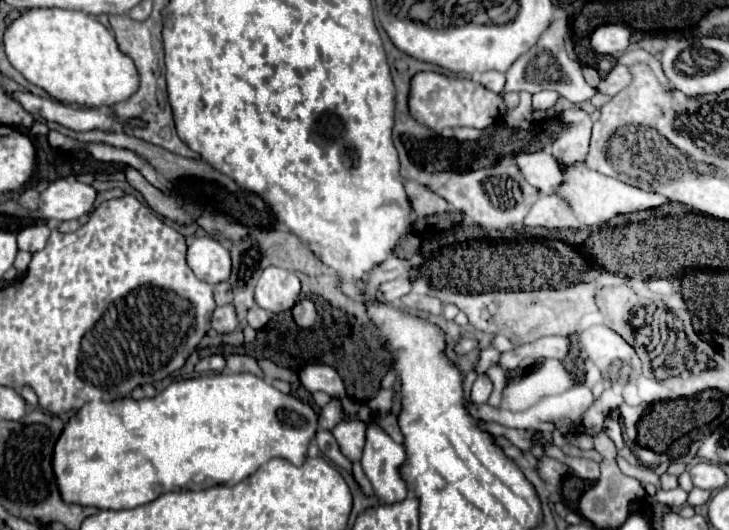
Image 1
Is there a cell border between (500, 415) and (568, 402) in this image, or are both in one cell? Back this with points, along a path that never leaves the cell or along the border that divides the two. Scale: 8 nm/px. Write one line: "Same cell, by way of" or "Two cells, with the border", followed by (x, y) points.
Same cell, by way of (530, 415)

